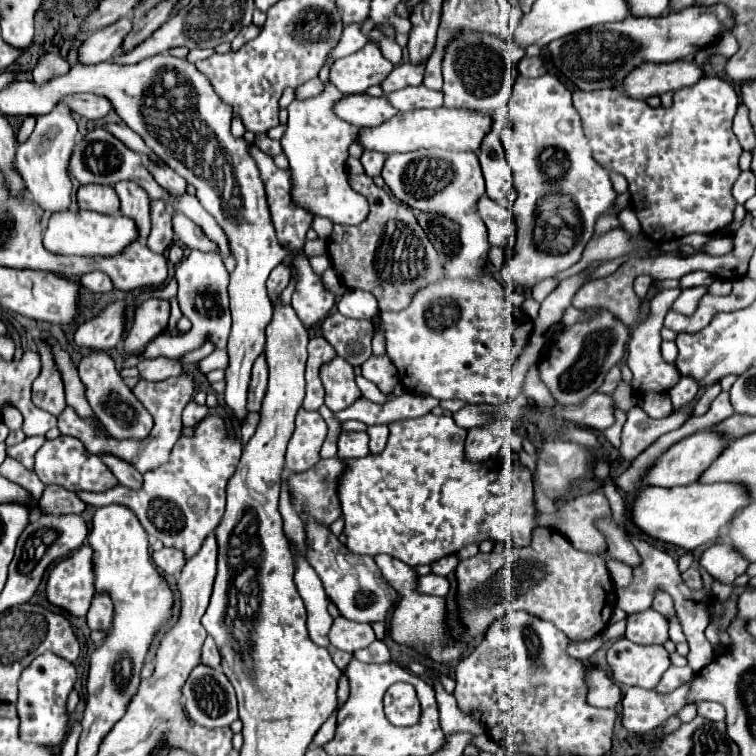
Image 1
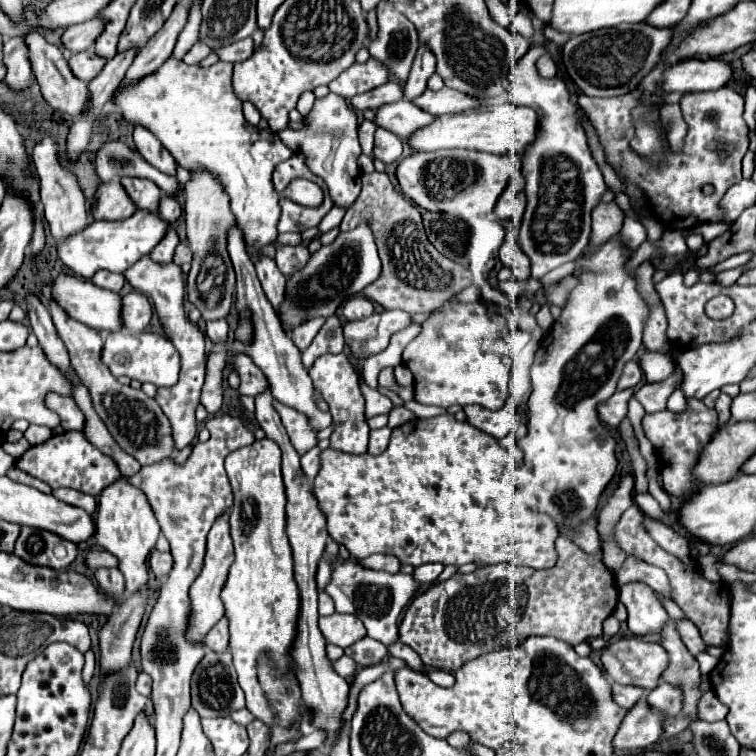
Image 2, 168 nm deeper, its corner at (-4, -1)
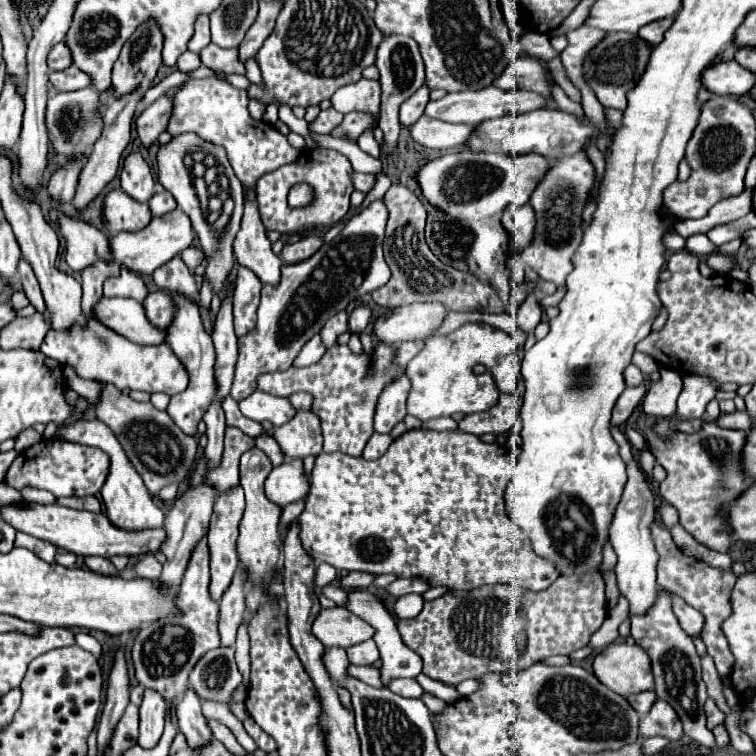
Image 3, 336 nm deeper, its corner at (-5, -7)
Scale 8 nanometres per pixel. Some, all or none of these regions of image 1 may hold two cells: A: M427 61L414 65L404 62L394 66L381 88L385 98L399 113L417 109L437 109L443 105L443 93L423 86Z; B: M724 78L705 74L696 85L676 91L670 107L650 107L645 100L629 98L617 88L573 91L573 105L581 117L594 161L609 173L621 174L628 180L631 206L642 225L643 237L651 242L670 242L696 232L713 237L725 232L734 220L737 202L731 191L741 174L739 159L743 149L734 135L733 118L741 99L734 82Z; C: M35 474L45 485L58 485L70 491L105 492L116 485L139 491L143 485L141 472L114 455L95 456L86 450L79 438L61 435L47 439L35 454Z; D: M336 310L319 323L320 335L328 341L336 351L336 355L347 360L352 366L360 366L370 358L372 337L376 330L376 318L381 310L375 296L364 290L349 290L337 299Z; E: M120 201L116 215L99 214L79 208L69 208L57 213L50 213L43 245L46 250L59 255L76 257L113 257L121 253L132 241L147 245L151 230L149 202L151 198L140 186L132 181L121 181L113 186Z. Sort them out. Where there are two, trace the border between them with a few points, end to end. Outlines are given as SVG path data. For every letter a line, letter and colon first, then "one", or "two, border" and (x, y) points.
A: two, border (422, 85), (401, 87), (384, 94)
B: one
C: two, border (101, 457), (101, 460), (119, 484)
D: two, border (335, 310), (350, 317), (365, 318), (373, 321)
E: two, border (118, 213), (129, 217), (133, 221), (137, 229), (137, 240)

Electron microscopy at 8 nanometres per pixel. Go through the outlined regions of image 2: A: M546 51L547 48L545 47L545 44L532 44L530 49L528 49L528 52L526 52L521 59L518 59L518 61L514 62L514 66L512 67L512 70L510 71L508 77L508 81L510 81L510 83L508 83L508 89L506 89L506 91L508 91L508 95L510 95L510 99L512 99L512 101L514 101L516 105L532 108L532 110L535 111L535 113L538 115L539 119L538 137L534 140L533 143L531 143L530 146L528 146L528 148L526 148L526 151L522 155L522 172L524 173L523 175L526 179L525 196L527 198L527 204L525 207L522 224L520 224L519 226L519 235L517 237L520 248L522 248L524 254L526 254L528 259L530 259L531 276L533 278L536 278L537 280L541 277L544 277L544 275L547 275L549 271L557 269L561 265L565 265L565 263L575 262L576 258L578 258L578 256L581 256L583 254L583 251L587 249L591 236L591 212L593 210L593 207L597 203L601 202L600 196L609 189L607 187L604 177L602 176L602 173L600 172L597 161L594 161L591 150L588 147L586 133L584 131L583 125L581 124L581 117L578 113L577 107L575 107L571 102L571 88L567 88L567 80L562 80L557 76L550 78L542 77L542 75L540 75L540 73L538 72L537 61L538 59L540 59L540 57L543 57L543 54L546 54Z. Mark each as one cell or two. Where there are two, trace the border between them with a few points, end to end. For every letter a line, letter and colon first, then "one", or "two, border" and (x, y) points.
A: one

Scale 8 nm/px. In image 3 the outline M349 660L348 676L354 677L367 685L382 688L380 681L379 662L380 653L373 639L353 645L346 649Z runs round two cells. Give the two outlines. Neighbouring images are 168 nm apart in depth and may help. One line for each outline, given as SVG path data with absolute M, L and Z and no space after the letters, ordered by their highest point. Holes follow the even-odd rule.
M373 639L353 645L346 649L349 663L359 666L376 666L380 662L380 653L377 650L377 644Z
M350 664L348 667L348 676L354 677L367 685L382 688L380 681L379 665L376 666L359 666Z

